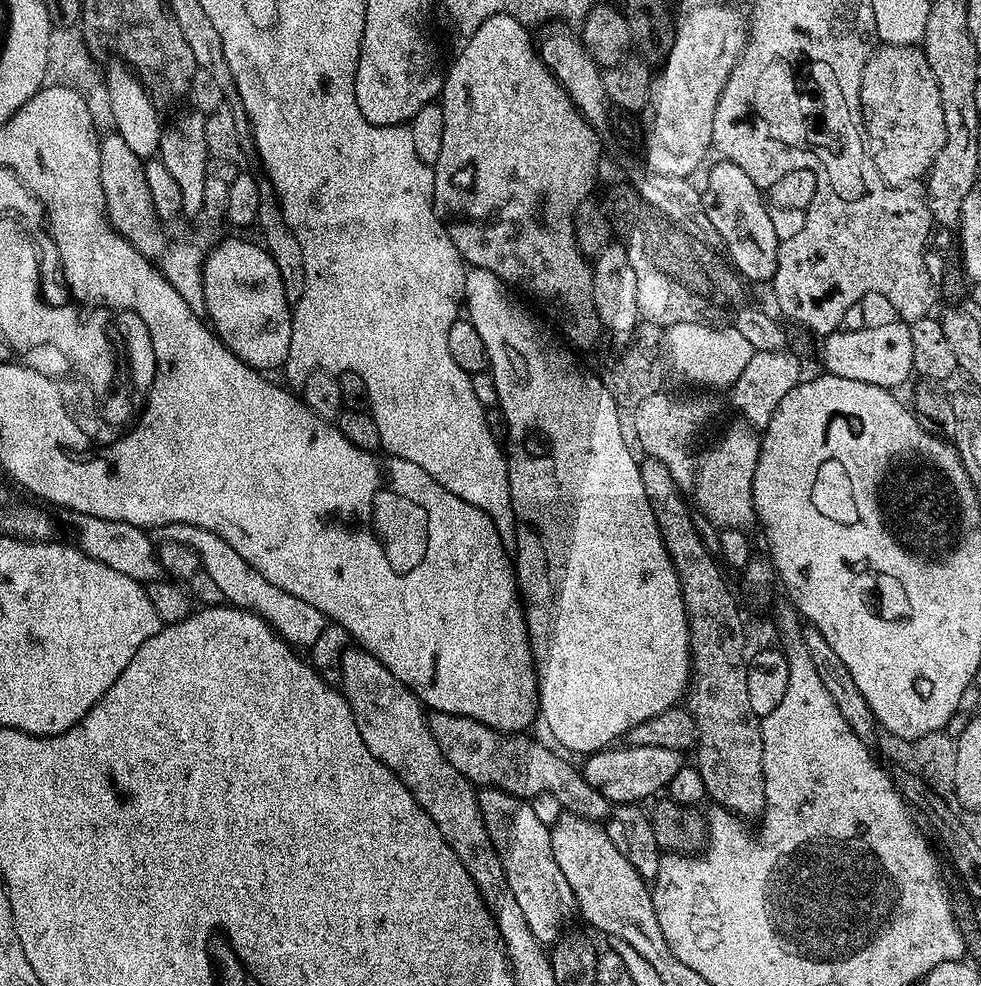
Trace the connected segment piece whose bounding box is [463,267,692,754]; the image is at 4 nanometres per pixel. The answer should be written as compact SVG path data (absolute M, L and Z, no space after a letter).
M481 268L467 269L463 298L466 318L478 330L478 338L482 338L484 348L488 352L488 367L494 386L497 387L497 402L507 424L508 485L516 515L514 567L516 582L522 593L524 620L528 623L528 639L532 641L532 660L536 664L536 681L540 691L539 715L542 717L542 724L544 720L549 734L561 744L559 747L565 753L591 754L615 745L619 736L620 739L627 737L632 728L677 707L685 699L692 678L692 643L688 637L688 611L684 605L676 567L662 542L662 534L658 530L650 498L646 498L646 486L642 486L640 460L632 453L633 445L630 440L628 445L628 440L624 437L624 428L620 425L622 409L607 390L603 379L598 376L596 378L592 372L580 372L579 366L572 364L573 353L563 343L560 345L552 337L551 330L538 317L531 316L508 292L511 292L509 285L505 284L502 278L498 278L498 274L490 274L490 270Z

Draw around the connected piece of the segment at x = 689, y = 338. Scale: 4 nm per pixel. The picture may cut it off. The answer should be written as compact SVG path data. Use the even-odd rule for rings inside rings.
M705 322L695 324L674 324L666 332L666 352L670 357L671 367L676 367L680 376L685 376L692 384L701 384L704 388L731 389L752 357L752 343L734 326L713 326Z

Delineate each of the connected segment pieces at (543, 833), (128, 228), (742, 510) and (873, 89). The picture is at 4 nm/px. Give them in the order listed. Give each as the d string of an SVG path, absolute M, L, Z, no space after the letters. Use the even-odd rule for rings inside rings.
M481 787L476 801L480 806L486 834L490 834L490 842L502 862L502 870L506 870L506 882L510 882L510 890L514 894L514 899L518 901L518 907L530 925L530 934L534 934L534 938L540 944L554 945L565 935L566 929L564 927L572 919L577 919L578 905L574 898L574 890L570 890L570 882L566 882L561 868L558 867L558 861L554 859L551 827L534 815L534 806L525 797L515 796L497 788Z
M108 134L101 139L100 177L102 178L104 210L108 213L108 221L112 223L114 231L122 234L122 238L126 238L126 242L130 242L130 246L134 246L134 250L138 250L138 254L149 258L159 258L164 255L169 247L170 240L164 237L165 225L160 221L158 214L154 210L154 202L150 198L150 186L146 186L144 165L145 161L142 157L134 154L134 150L130 150L130 146L126 146L126 142L122 142L120 135Z
M738 420L732 425L715 444L714 448L703 458L698 472L696 484L697 509L710 522L720 530L726 528L745 529L748 524L755 521L755 508L753 506L752 484L754 470L757 468L757 460L760 457L759 433L748 423Z
M881 43L862 70L860 109L864 115L868 155L872 157L881 178L893 186L912 186L919 181L916 180L919 176L920 179L927 177L942 146L946 146L946 122L942 118L942 94L938 94L938 78L934 78L934 70L930 70L923 47Z

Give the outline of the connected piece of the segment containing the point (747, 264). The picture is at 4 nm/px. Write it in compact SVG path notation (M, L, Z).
M720 158L708 172L708 181L702 184L704 209L710 222L721 234L723 247L728 248L732 266L745 281L771 281L778 266L778 250L781 241L774 232L774 224L768 213L769 205L762 195L761 185L750 182L742 166Z

